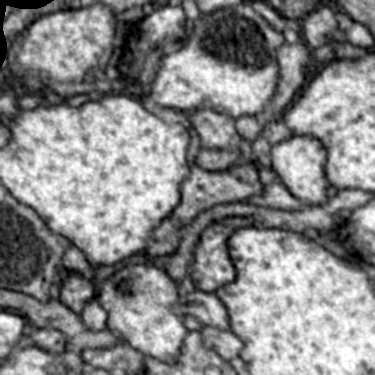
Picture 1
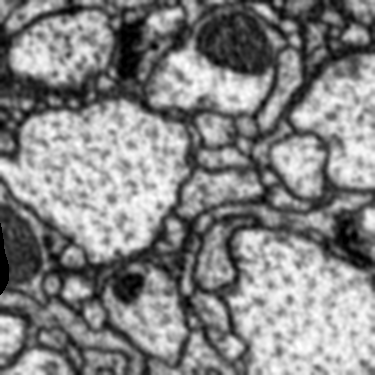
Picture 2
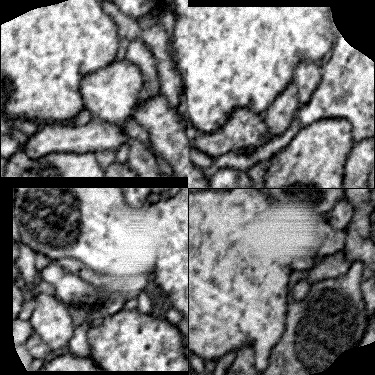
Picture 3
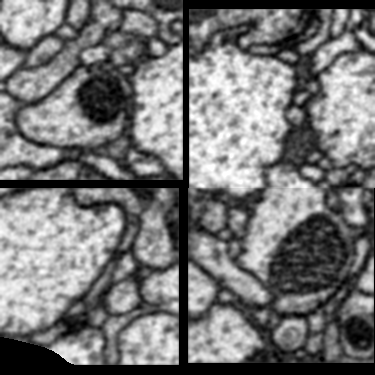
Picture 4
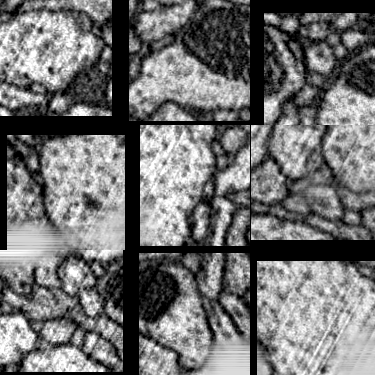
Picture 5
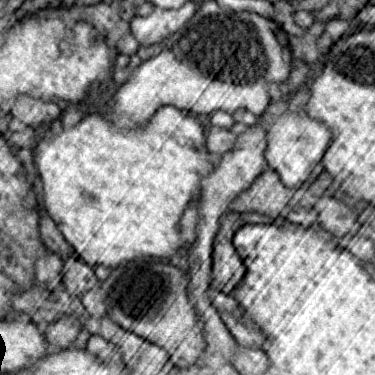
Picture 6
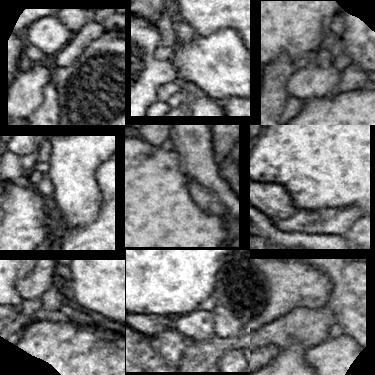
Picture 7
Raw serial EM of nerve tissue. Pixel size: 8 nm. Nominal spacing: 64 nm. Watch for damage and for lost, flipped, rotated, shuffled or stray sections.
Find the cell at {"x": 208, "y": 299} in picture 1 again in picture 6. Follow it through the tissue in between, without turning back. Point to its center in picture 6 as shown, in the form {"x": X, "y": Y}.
{"x": 248, "y": 335}

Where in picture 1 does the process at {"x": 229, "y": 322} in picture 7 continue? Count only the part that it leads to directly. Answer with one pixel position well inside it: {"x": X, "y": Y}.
{"x": 94, "y": 318}

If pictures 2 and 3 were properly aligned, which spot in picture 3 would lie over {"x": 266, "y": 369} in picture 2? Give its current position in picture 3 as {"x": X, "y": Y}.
{"x": 309, "y": 39}

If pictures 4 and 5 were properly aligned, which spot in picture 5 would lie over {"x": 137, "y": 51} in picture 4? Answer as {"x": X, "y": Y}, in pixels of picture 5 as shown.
{"x": 74, "y": 264}

